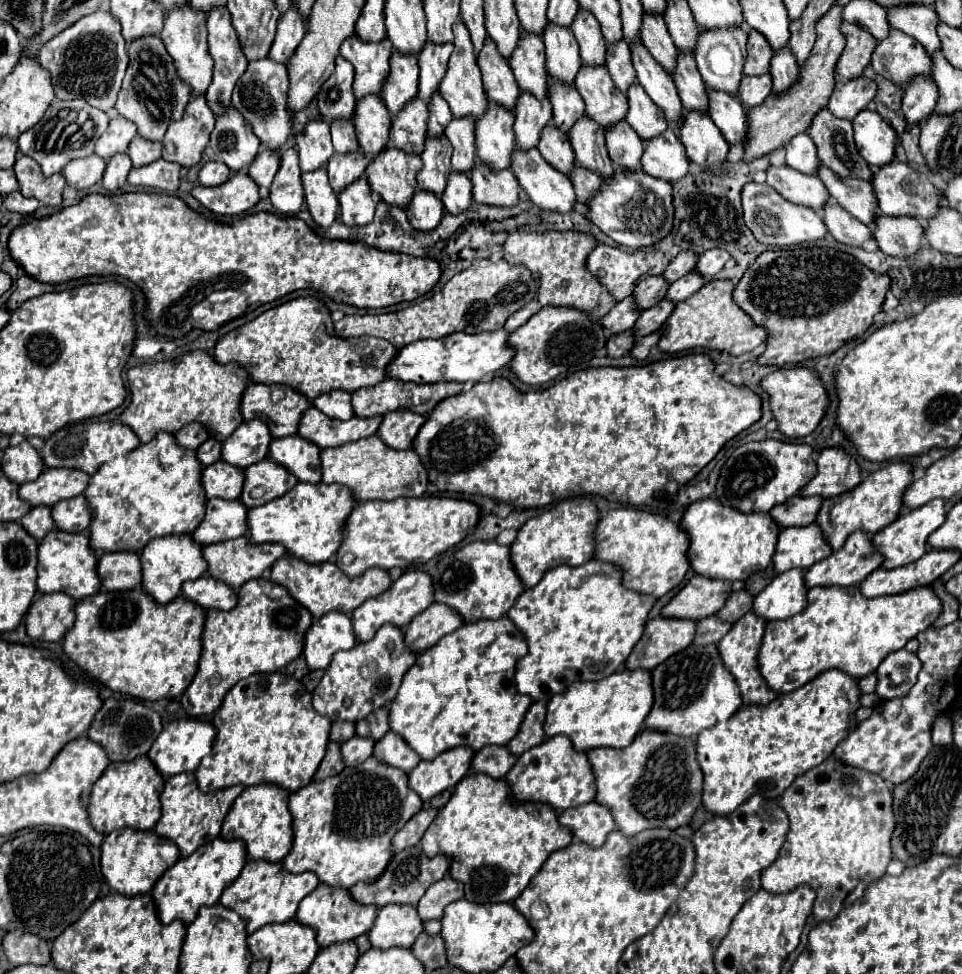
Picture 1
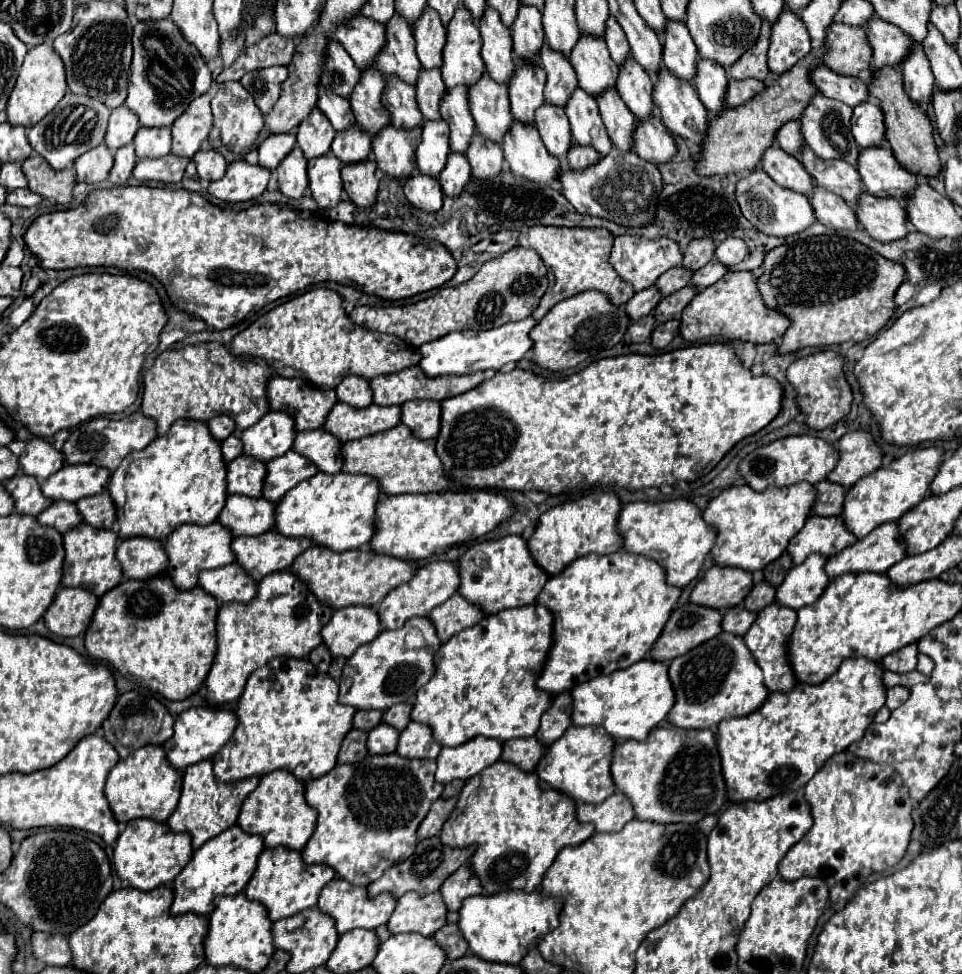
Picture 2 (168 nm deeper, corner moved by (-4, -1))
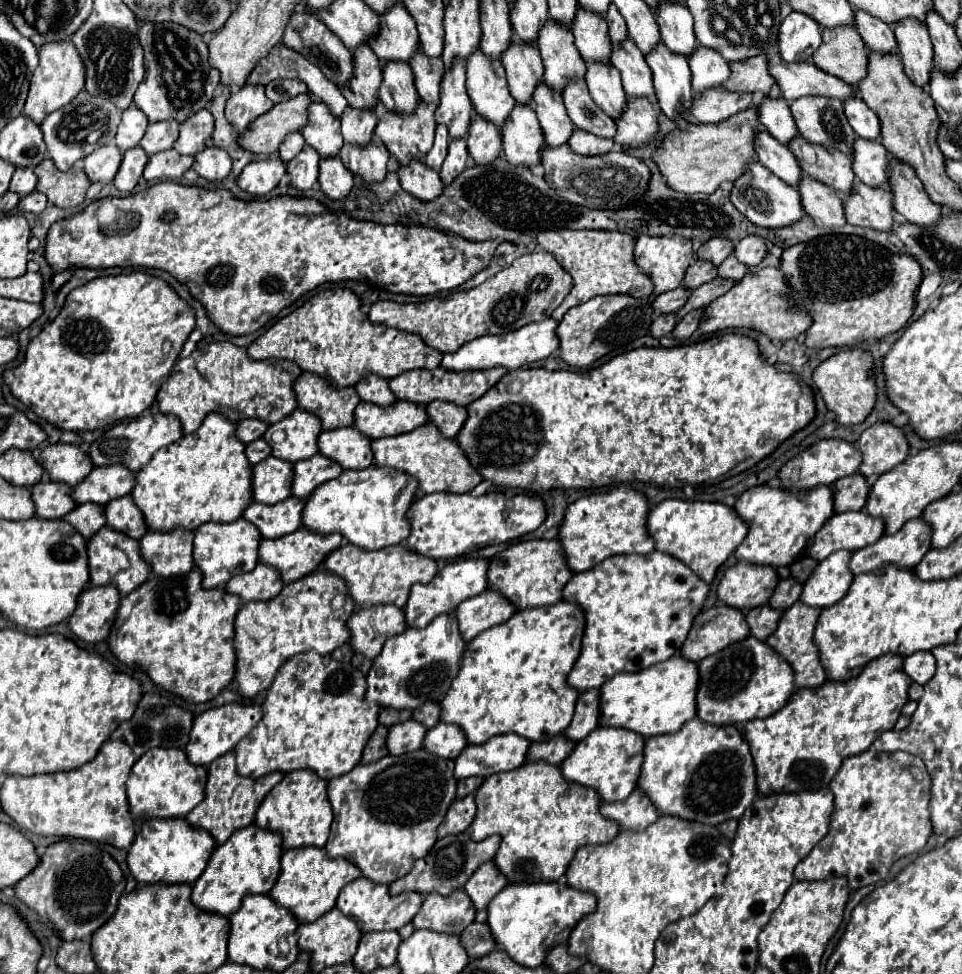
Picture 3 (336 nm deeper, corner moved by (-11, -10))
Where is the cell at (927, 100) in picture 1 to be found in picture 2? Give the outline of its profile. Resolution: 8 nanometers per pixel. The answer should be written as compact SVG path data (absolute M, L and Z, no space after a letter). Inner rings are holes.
M913 43L913 51L909 51L907 59L901 61L901 73L907 95L917 103L927 103L933 95L935 79L921 43Z

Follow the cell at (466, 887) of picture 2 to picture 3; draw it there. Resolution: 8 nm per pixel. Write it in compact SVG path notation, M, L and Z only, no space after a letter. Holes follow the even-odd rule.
M486 862L472 874L468 884L464 884L464 892L472 900L476 912L480 912L504 886L506 886L506 878L498 872L494 862Z

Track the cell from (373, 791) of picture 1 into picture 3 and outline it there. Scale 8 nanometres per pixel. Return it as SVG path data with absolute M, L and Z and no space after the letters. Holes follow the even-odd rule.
M414 750L414 752L408 752L404 756L384 756L382 760L374 762L374 764L358 764L352 772L348 772L344 776L338 776L338 778L332 778L328 782L328 800L330 800L332 810L334 810L334 820L332 820L332 828L330 828L330 838L326 842L328 858L330 860L334 860L334 858L346 858L346 860L350 860L354 866L360 868L362 876L368 878L368 880L372 880L374 884L392 884L394 880L398 880L404 874L408 874L412 870L414 862L420 860L420 858L424 858L430 852L430 848L434 846L434 842L436 842L436 828L442 822L448 806L456 798L456 780L452 776L452 772L454 772L454 762L452 760L436 758L436 756L428 754L426 750Z

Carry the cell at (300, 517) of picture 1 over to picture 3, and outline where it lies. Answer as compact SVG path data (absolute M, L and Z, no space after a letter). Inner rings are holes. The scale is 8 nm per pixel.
M392 468L346 470L338 478L320 484L302 510L302 526L316 534L342 534L350 544L362 550L380 550L400 544L408 536L408 520L404 518L416 494L416 480Z

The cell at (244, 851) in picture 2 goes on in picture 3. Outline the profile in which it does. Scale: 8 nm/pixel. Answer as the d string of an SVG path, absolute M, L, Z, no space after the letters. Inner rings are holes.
M256 824L236 830L226 844L218 846L206 870L192 886L192 904L198 910L214 912L220 916L230 916L240 908L242 898L250 894L268 894L280 872L282 838L276 832L260 830Z

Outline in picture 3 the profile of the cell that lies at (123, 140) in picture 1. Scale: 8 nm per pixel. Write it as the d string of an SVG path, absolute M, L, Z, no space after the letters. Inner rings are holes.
M134 104L122 112L122 122L116 132L116 146L126 152L128 148L138 146L148 126L148 118Z

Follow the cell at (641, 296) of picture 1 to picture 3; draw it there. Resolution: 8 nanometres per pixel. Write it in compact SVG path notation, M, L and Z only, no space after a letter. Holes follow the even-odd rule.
M696 260L688 270L686 270L686 276L684 276L684 288L688 290L696 290L698 286L710 282L716 278L716 266L708 264L708 262L702 262L702 260Z

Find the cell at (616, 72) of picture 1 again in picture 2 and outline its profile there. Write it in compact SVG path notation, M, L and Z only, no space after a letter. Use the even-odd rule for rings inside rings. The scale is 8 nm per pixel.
M609 15L607 23L605 23L605 41L611 53L611 59L621 65L625 61L625 57L629 55L629 43L625 39L625 33L621 31L621 25L617 23L617 19L613 15Z

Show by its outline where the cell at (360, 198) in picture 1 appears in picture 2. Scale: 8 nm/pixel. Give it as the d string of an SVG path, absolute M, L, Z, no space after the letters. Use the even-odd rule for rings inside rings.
M371 159L341 167L343 187L349 199L353 199L353 203L357 203L359 207L371 207L375 203L377 185L379 185L375 173L377 173L377 163Z

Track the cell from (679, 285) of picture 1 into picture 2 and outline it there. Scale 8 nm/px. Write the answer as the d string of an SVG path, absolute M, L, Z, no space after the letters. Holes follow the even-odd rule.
M713 257L705 267L701 267L699 271L695 271L691 285L697 285L697 289L705 289L705 287L713 285L715 281L719 281L727 271L729 271L729 269L727 269L721 261L717 261L717 259Z

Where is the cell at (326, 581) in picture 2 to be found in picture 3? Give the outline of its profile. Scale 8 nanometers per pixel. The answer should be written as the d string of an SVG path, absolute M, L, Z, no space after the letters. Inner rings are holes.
M344 544L324 558L322 568L346 580L348 594L356 602L356 606L394 604L402 608L408 600L408 592L412 584L416 582L426 584L436 576L436 560L418 556L414 552L406 552L404 546L400 544L388 546L384 550L376 550L376 552L364 552L362 548L352 548L352 544Z

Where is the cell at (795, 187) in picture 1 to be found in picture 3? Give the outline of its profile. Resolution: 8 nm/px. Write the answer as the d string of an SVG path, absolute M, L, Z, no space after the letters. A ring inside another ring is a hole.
M766 130L756 136L756 154L758 162L766 166L772 174L784 180L790 186L798 186L802 180L800 164L796 164L796 156L792 156L790 148L774 140Z

